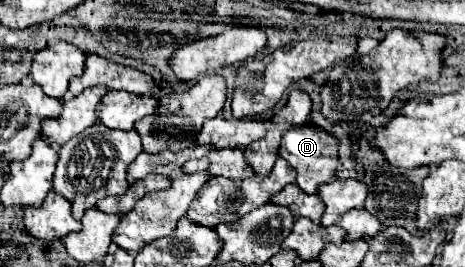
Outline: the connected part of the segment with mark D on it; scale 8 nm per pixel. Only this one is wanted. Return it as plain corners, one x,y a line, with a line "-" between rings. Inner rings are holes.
306,124
306,126
292,126
290,130
286,130
286,134
282,134
282,144
278,152
298,172
298,180
296,180
298,186
308,194
314,194
320,184
334,180
336,166
340,164
338,148
340,148
340,140
334,134
326,132
320,126

